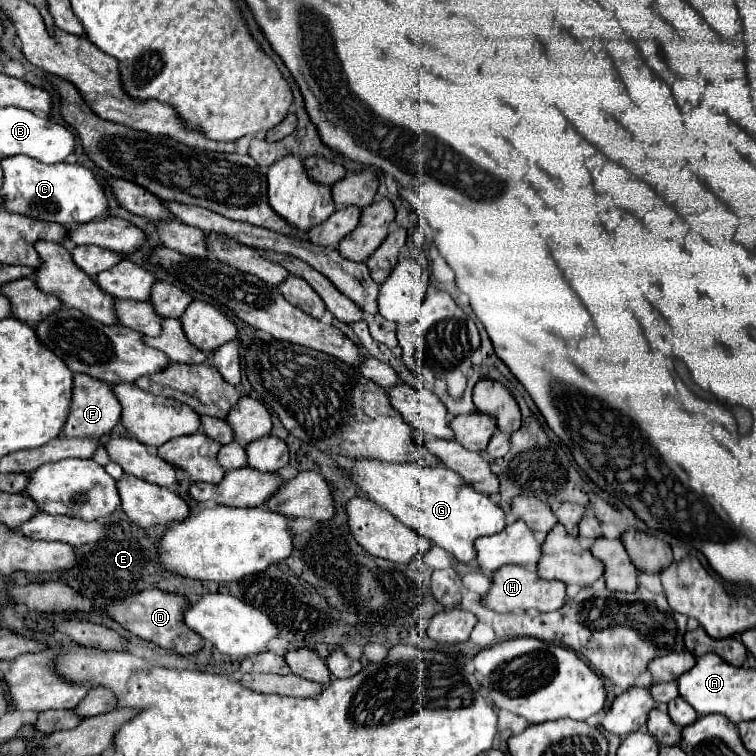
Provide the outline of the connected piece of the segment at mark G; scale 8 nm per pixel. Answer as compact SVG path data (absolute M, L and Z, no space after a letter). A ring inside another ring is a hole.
M354 459L352 467L344 471L356 483L366 499L384 507L400 523L416 531L420 537L452 553L458 561L474 561L474 539L494 535L506 527L502 509L484 493L466 487L464 481L442 463L426 467L420 463L386 463L380 459Z

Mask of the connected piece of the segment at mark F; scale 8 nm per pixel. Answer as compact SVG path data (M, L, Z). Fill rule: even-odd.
M74 375L74 389L72 389L72 403L68 411L68 419L64 423L64 431L60 437L94 437L100 439L108 435L120 421L120 403L112 395L112 387L104 381L96 381L88 375Z

